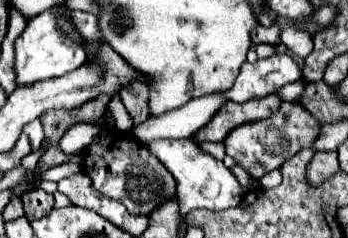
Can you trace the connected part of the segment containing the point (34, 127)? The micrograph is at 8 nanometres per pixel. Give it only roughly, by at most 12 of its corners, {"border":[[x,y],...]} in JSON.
{"border":[[39,120],[29,122],[23,132],[31,138],[33,150],[43,140],[43,126]]}

